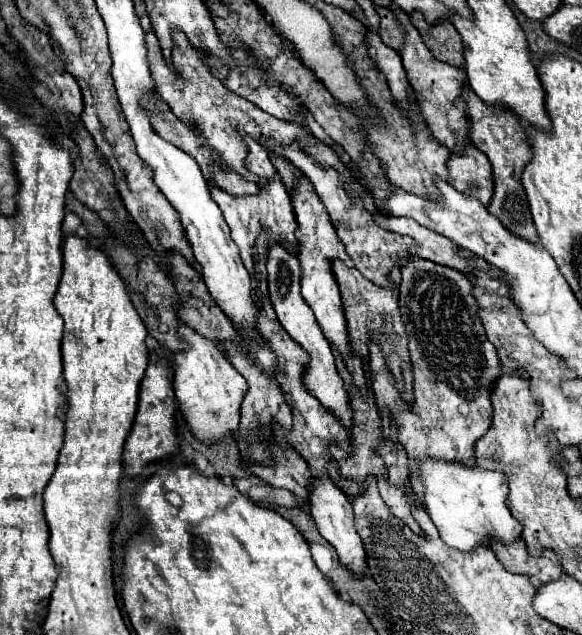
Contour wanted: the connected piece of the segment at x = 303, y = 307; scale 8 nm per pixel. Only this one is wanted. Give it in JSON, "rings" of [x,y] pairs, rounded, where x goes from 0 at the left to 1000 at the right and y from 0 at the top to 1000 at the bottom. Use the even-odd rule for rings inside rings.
{"rings":[[[474,386],[474,392],[464,392],[464,398],[460,398],[457,420],[460,420],[464,471],[467,471],[467,480],[471,480],[474,493],[478,493],[478,506],[495,521],[495,528],[515,546],[522,546],[522,553],[533,559],[533,569],[526,572],[526,581],[522,581],[522,609],[526,609],[526,616],[536,619],[560,644],[567,644],[570,654],[577,654],[584,660],[584,666],[595,672],[595,679],[601,682],[605,644],[601,644],[598,616],[591,613],[591,600],[577,584],[567,540],[560,537],[550,512],[543,512],[543,499],[540,499],[536,487],[519,474],[519,465],[515,465],[515,414],[512,414],[512,408],[502,398],[495,398],[488,389]]]}

